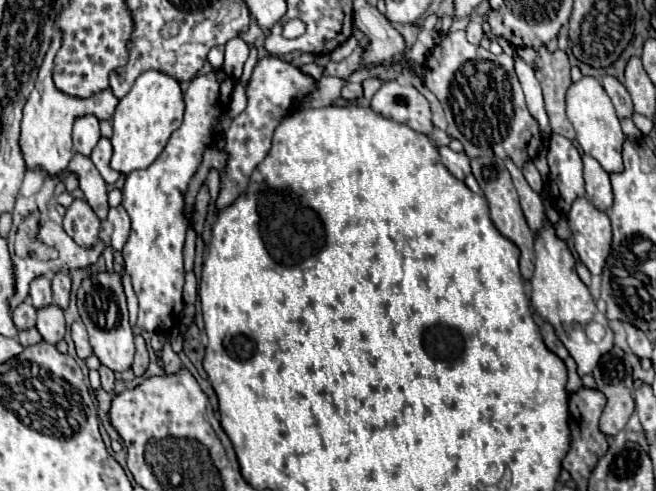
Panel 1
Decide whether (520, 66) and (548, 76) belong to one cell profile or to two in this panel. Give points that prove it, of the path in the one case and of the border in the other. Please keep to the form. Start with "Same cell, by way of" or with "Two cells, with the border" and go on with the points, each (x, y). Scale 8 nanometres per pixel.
Two cells, with the border (533, 67), (535, 76), (537, 77), (537, 80), (539, 81), (539, 84), (542, 88), (544, 105), (546, 108), (547, 116), (549, 117), (551, 132)

